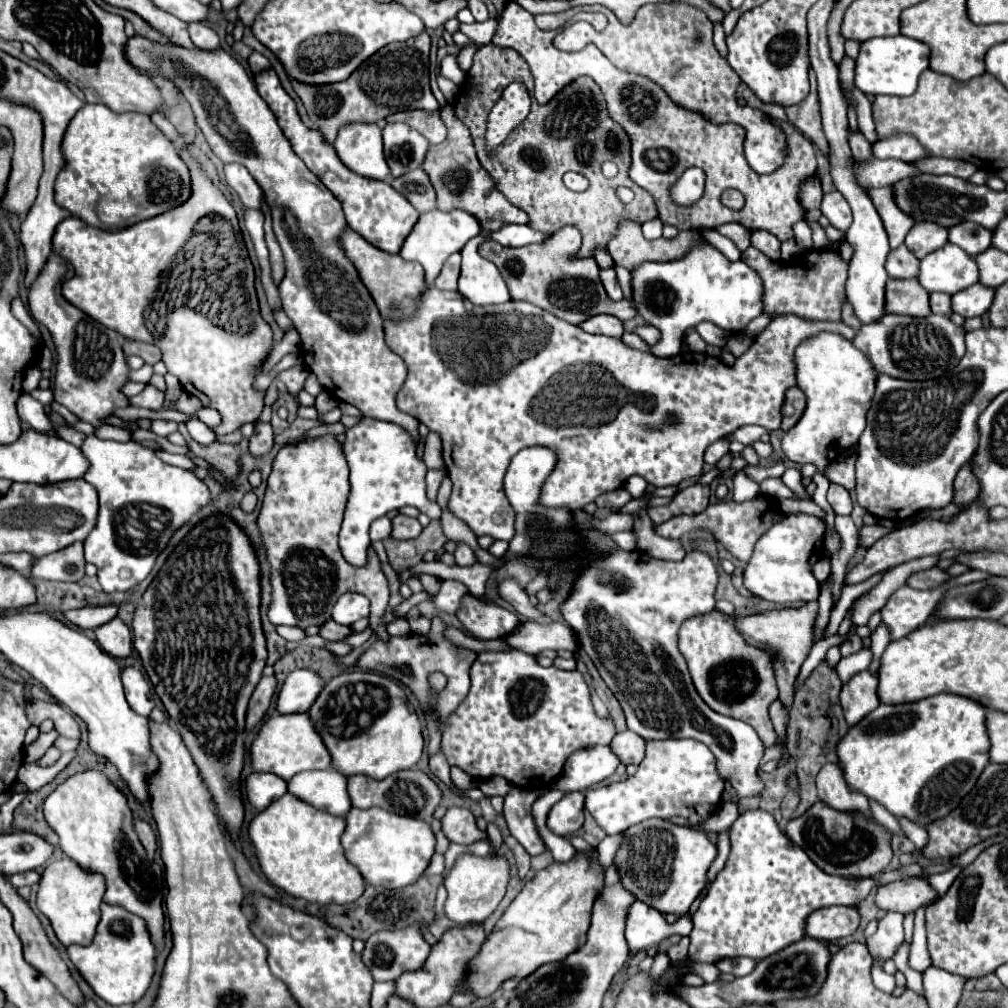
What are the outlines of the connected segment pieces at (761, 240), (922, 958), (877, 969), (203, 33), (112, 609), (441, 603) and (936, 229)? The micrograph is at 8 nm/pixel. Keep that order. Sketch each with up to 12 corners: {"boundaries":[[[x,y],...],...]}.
{"boundaries":[[[763,230],[751,232],[751,244],[771,260],[779,260],[781,242]],[[925,908],[915,912],[909,968],[923,972],[929,964]],[[883,958],[873,960],[871,976],[879,990],[893,992],[895,976],[883,970]],[[203,22],[189,24],[195,46],[219,48],[217,34]],[[117,606],[79,608],[65,618],[81,630],[95,630],[113,616]],[[443,580],[435,598],[439,610],[457,614],[461,600],[471,596],[457,580]],[[915,224],[905,246],[921,260],[947,244],[947,230]]]}

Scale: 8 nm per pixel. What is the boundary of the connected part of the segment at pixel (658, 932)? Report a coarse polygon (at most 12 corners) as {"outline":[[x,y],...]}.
{"outline":[[641,900],[629,906],[625,938],[631,950],[689,936],[693,923],[669,924]]}

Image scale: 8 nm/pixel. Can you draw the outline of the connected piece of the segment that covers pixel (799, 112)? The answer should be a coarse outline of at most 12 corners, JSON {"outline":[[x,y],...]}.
{"outline":[[815,72],[805,102],[785,108],[789,122],[825,154]]}

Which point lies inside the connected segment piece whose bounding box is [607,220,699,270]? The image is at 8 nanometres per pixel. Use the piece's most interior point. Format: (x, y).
(629, 248)

